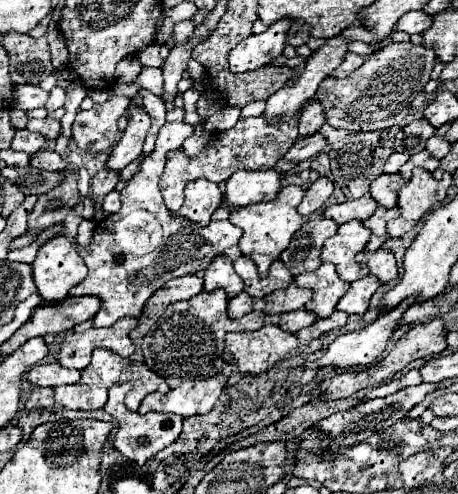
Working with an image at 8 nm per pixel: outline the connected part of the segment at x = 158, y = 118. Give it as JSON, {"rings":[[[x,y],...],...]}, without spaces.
{"rings":[[[139,90],[139,94],[143,96],[143,106],[145,106],[145,110],[149,112],[149,116],[151,116],[151,128],[149,128],[149,132],[147,132],[147,140],[149,138],[157,138],[157,132],[159,132],[159,128],[165,124],[165,106],[163,106],[163,102],[161,102],[161,98],[159,96],[155,96],[155,94],[151,94],[151,92],[147,92],[147,90]]]}

